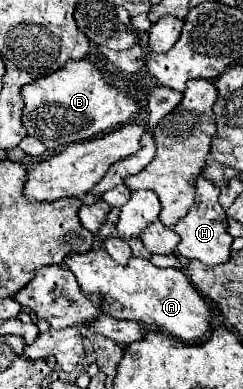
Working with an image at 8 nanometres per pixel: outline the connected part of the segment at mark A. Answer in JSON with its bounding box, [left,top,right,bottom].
[63,249,211,343]

